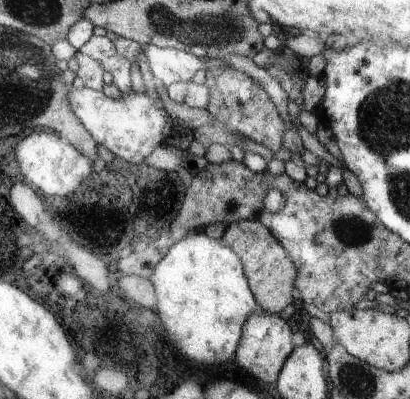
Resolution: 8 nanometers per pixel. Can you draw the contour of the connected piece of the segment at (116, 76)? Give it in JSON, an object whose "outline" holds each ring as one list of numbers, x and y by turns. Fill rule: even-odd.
{"outline":[[93,34,79,51,99,62,101,68,113,76,112,82,121,92,128,91,131,87,131,63,123,55,117,53,112,40,106,36]]}

